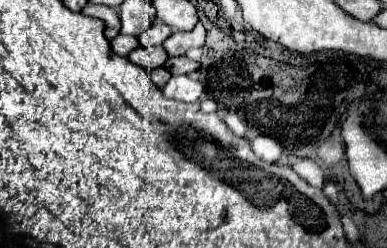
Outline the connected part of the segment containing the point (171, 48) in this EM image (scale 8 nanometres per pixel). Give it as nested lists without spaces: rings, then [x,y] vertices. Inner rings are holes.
[[[198,22],[190,32],[174,32],[162,46],[168,50],[168,56],[182,56],[192,46],[204,46],[204,38],[206,30],[202,22]]]

